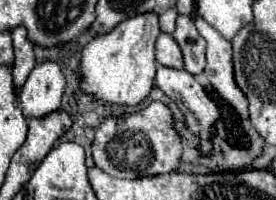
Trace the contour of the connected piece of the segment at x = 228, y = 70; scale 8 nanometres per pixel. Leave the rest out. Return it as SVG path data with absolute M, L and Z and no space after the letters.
M202 16L194 18L200 36L206 40L206 78L214 86L214 90L230 102L242 118L248 118L248 100L244 98L242 90L234 84L234 70L232 70L232 46L230 42L220 36Z

